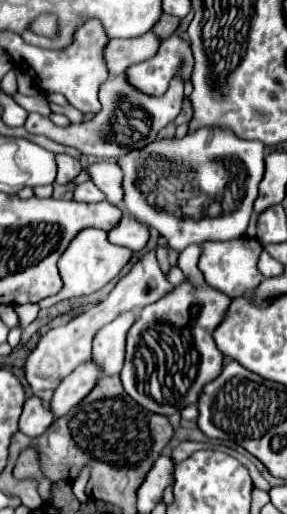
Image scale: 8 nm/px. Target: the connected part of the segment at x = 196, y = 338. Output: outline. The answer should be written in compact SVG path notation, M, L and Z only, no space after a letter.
M188 246L180 252L178 266L188 276L188 282L176 286L174 294L166 294L166 298L146 306L128 330L126 362L120 380L126 394L154 414L172 416L196 404L202 388L218 378L224 368L224 356L212 334L226 318L230 298L204 282L196 266L198 258L200 246Z

